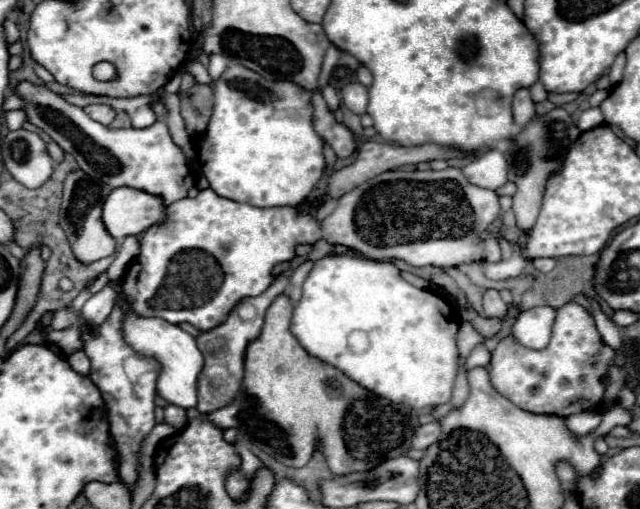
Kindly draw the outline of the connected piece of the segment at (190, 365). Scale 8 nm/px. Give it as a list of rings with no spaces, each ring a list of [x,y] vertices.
[[[129,314],[123,324],[123,334],[127,344],[143,354],[151,356],[161,364],[161,374],[157,380],[157,392],[159,396],[175,406],[181,406],[185,410],[197,406],[197,376],[203,368],[203,356],[195,344],[195,338],[181,330],[175,324],[169,324],[161,318],[141,318],[137,314]]]

